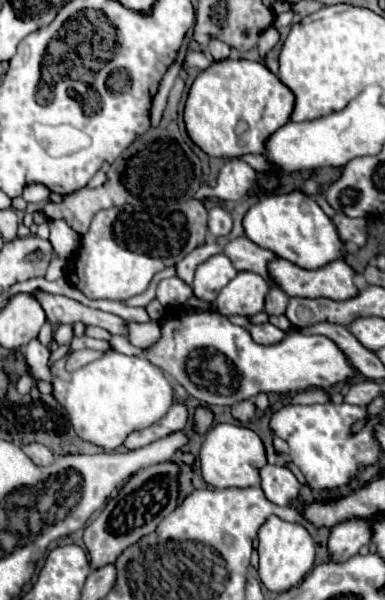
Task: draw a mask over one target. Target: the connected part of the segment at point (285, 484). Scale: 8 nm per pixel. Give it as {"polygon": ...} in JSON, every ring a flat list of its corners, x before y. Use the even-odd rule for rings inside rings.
{"polygon":[[265,465,261,471,261,489,265,497,275,505,293,505,299,499,299,481,287,467,277,465]]}

